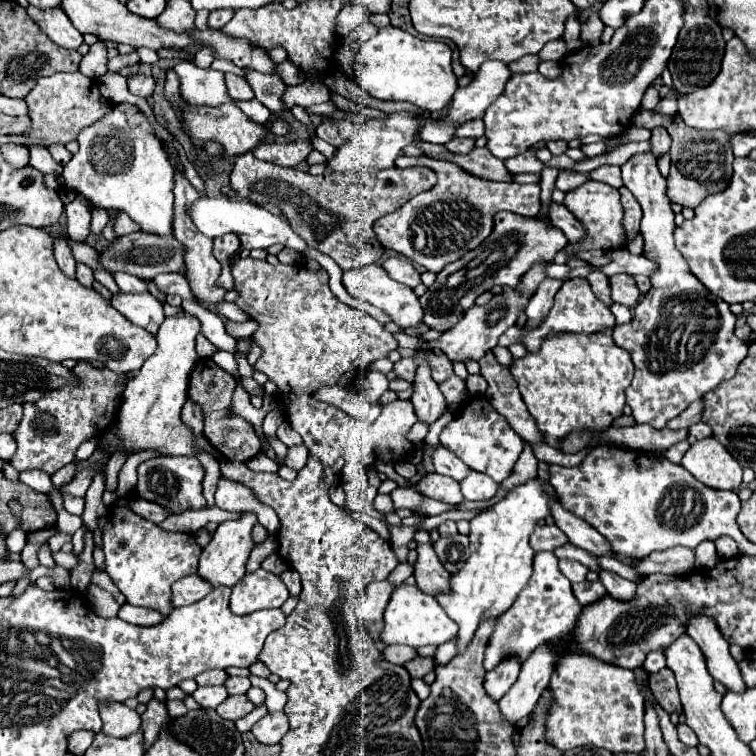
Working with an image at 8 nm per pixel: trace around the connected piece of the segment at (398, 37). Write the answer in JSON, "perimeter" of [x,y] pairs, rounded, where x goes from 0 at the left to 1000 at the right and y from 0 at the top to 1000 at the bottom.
{"perimeter":[[[508,36],[500,41],[497,49],[484,54],[471,75],[471,107],[474,112],[492,128],[505,134],[540,134],[553,142],[566,144],[569,149],[587,144],[595,136],[595,128],[601,126],[606,115],[606,102],[598,94],[598,67],[587,54],[561,54],[540,41],[524,38],[524,36]]]}

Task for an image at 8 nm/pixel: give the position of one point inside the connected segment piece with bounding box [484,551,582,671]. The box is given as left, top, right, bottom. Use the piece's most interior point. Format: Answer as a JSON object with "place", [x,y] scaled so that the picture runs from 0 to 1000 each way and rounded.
{"place":[722,807]}

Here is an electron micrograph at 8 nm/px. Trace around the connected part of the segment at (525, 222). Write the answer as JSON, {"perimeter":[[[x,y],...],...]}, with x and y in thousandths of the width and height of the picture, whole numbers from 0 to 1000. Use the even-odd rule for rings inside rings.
{"perimeter":[[[659,279],[648,313],[632,329],[616,335],[616,340],[608,340],[606,345],[585,356],[585,361],[577,364],[574,377],[566,380],[566,385],[556,393],[561,427],[569,435],[593,438],[598,430],[603,430],[603,425],[608,425],[616,409],[627,403],[632,390],[653,380],[683,377],[690,361],[704,353],[704,348],[728,348],[733,343],[733,335],[738,335],[749,324],[749,319],[749,311],[738,300],[725,298],[717,287],[690,287],[675,279]]]}

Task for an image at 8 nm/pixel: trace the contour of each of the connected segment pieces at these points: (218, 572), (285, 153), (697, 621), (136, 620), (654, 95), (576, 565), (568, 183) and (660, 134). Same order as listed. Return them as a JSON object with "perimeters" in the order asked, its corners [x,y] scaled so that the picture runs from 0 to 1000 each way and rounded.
{"perimeters":[[[[320,679],[315,687],[307,687],[302,692],[302,708],[304,713],[291,713],[291,694],[280,708],[280,716],[270,724],[267,734],[265,734],[265,750],[262,750],[262,761],[270,763],[272,769],[278,769],[283,776],[288,774],[302,774],[307,776],[310,771],[315,771],[323,758],[325,758],[325,742],[331,737],[331,729],[336,726],[336,716],[333,716],[333,697],[339,694],[339,684],[336,679]]],[[[389,187],[389,189],[347,189],[333,202],[336,208],[365,216],[373,221],[392,221],[397,213],[407,208],[413,200],[410,187]]],[[[915,816],[907,837],[921,848],[926,861],[931,864],[939,893],[952,901],[963,914],[984,917],[987,903],[981,901],[976,877],[968,872],[963,851],[960,845],[955,845],[955,837],[950,837],[944,821],[937,816]]],[[[164,798],[156,808],[156,816],[167,824],[177,824],[177,827],[204,827],[209,821],[214,821],[217,816],[212,811],[204,811],[198,806],[188,806],[188,803],[177,803],[172,798]]],[[[860,112],[860,115],[854,118],[852,128],[849,128],[849,142],[852,142],[852,144],[865,144],[865,142],[870,139],[870,134],[873,134],[873,126],[870,126],[868,115]]],[[[741,739],[741,755],[757,769],[757,771],[767,771],[775,769],[775,758],[780,755],[775,747],[770,747],[767,742],[757,742],[757,739]]],[[[743,224],[738,229],[738,237],[735,237],[735,247],[746,255],[751,255],[754,250],[765,247],[767,242],[775,242],[778,231],[775,229],[762,229],[762,226],[754,226],[754,224]]],[[[865,168],[860,189],[862,189],[862,202],[868,208],[878,205],[886,197],[886,179],[884,179],[884,173],[878,168]]]]}

